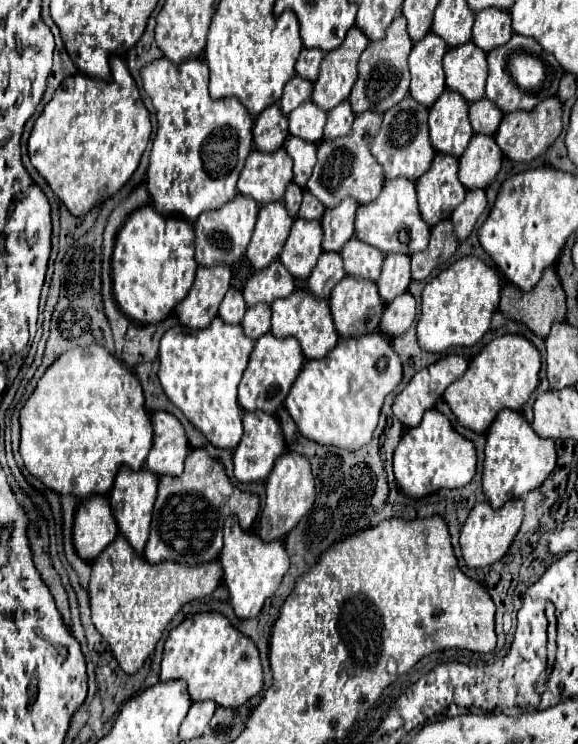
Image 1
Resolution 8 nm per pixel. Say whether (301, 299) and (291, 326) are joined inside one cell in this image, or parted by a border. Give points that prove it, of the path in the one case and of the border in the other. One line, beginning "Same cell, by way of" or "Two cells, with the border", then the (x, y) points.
Same cell, by way of (292, 312)

